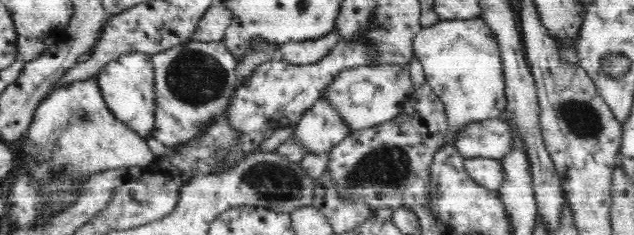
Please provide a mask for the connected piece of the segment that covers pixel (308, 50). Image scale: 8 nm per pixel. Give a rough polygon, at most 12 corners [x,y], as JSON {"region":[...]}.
{"region":[[337,28],[326,36],[281,44],[288,64],[312,64],[340,40]]}

